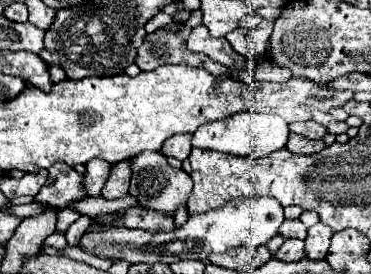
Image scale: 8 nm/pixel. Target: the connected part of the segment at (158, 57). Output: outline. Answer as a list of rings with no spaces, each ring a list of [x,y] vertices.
[[[172,22],[162,30],[146,34],[146,40],[138,48],[136,64],[140,70],[154,70],[162,64],[190,64],[206,68],[214,76],[228,76],[230,70],[206,54],[196,54],[186,48],[186,38],[190,34],[190,26],[184,22]]]

